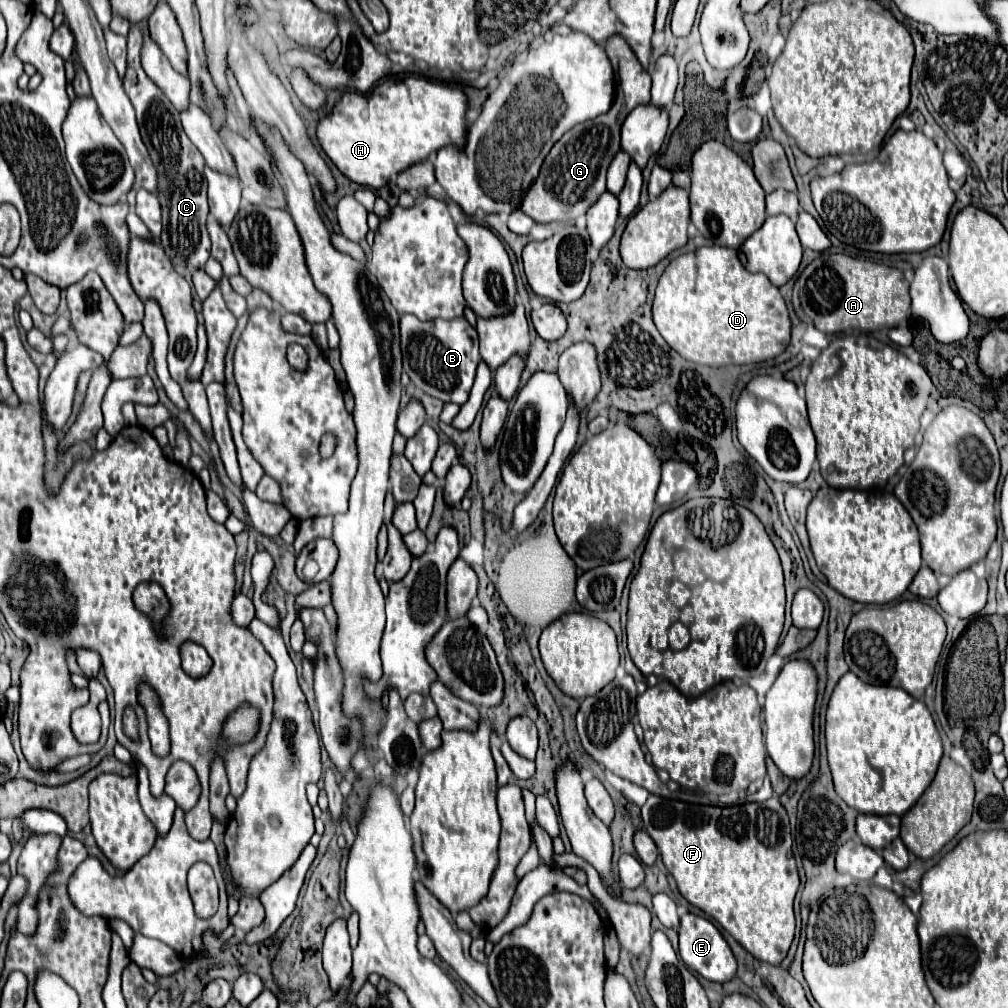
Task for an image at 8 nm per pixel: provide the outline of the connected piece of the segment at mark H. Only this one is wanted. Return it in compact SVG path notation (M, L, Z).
M403 77L403 79L387 79L373 87L369 93L357 93L347 91L339 97L335 107L327 111L323 119L317 123L317 141L321 149L327 153L327 157L335 163L335 167L351 181L379 189L383 187L393 173L401 173L413 163L425 161L431 151L437 151L447 145L459 145L465 143L465 111L467 111L467 99L463 91L451 89L443 83L427 81L425 77Z

